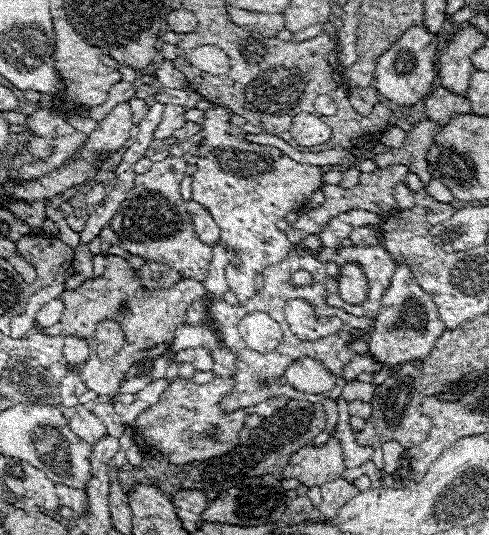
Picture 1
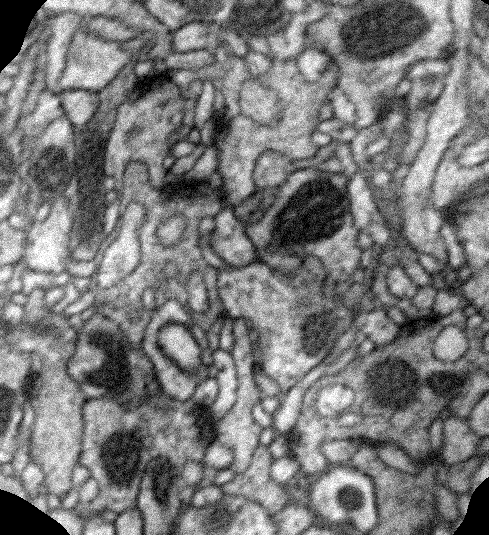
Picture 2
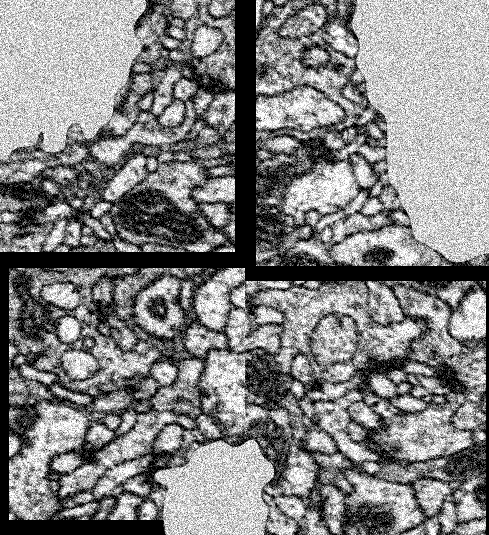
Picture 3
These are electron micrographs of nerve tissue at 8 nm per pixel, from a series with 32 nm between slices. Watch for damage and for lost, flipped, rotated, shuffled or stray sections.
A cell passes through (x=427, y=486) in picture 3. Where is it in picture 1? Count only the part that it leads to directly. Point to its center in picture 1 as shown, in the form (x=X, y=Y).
(x=188, y=504)

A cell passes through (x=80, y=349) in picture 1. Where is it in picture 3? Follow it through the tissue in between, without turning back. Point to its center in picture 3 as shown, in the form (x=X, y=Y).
(x=301, y=369)

